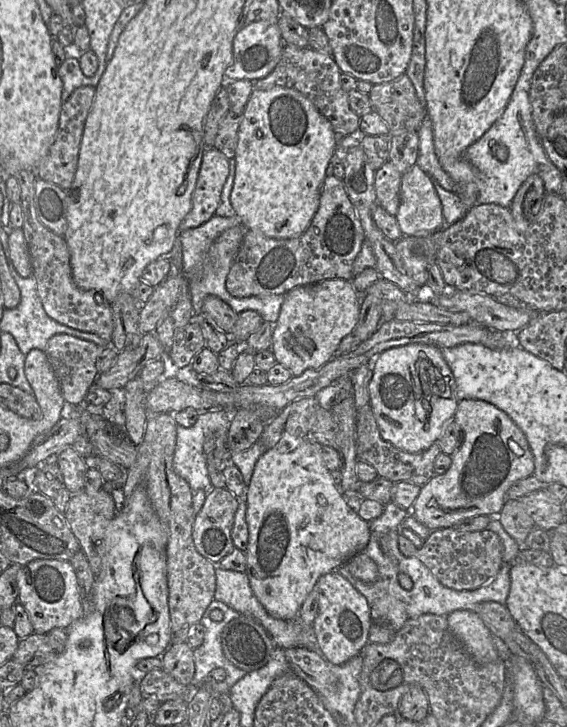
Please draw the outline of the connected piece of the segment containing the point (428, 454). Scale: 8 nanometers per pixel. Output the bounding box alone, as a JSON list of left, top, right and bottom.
[356,402,441,487]

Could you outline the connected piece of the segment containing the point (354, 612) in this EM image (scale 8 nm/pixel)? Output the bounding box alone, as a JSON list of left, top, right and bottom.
[312,570,370,665]

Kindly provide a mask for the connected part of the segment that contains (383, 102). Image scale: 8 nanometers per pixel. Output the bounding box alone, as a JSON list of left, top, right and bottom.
[369,73,427,134]

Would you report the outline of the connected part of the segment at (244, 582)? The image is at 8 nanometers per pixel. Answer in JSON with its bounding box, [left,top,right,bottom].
[214,565,273,621]

